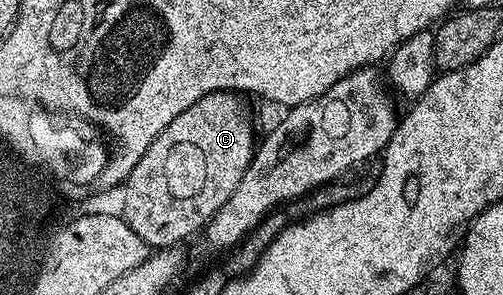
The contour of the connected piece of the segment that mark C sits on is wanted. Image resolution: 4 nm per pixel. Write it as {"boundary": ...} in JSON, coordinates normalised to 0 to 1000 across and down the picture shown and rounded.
{"boundary":[[[417,312],[404,325],[376,373],[360,373],[328,441],[288,508],[280,549],[264,563],[241,627],[245,647],[245,708],[241,729],[264,793],[292,824],[294,844],[344,841],[362,831],[388,783],[417,753],[431,712],[447,698],[451,675],[471,644],[471,617],[499,559],[511,498],[511,461],[499,437],[499,407],[491,397],[491,366],[465,312]]]}

